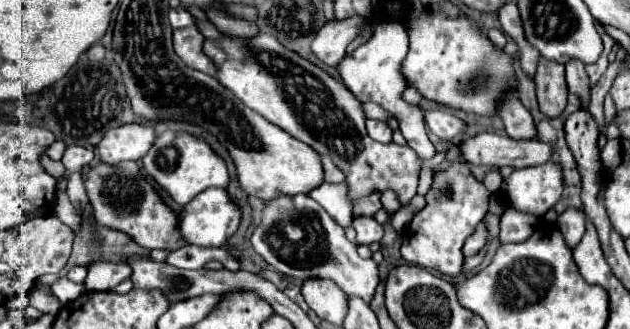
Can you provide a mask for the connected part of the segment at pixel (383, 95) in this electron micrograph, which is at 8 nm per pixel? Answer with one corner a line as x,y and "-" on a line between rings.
378,16
374,34
340,62
338,71
342,82
350,88
350,92
354,92
356,100
376,102
398,120
400,132
404,134
408,146
414,148
414,152
418,154
418,160
430,160
436,154
436,146
430,142
426,134
422,110
418,106
408,104
402,98
402,92
408,88
406,80
402,78
404,76
402,60
406,58
406,52
408,52
408,32
404,30
404,24
388,20
386,16

